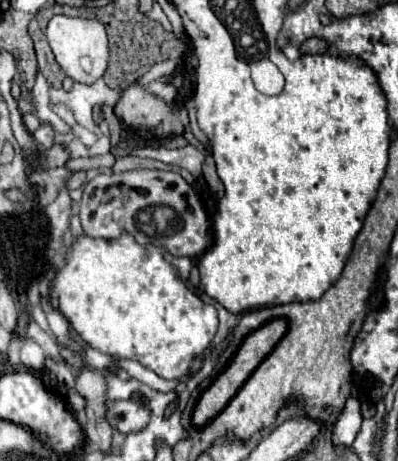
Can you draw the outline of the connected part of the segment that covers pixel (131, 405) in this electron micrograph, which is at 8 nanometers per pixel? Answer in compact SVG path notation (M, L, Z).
M127 399L127 401L109 401L107 421L123 433L139 431L149 423L151 409L143 399Z

